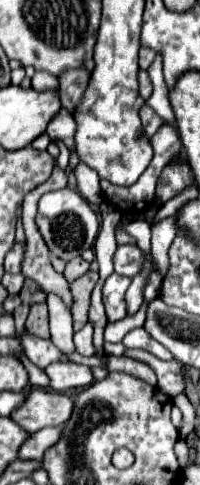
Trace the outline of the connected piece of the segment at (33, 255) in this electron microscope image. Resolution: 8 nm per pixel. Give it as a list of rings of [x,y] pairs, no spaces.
[[[56,166],[54,172],[50,174],[50,178],[48,178],[42,186],[36,186],[36,188],[34,188],[30,194],[26,194],[26,198],[24,198],[24,204],[22,204],[22,224],[24,224],[24,232],[26,232],[26,256],[24,256],[24,264],[22,264],[22,274],[24,274],[26,278],[34,280],[46,294],[56,294],[56,296],[62,298],[62,302],[64,302],[66,306],[72,306],[70,286],[68,286],[68,282],[64,280],[64,276],[58,274],[58,272],[52,268],[52,264],[50,264],[50,250],[48,250],[48,246],[46,246],[46,242],[44,242],[42,234],[38,232],[36,222],[34,222],[40,196],[46,194],[46,192],[50,192],[50,190],[60,190],[60,188],[64,188],[64,186],[66,186],[66,172]]]

